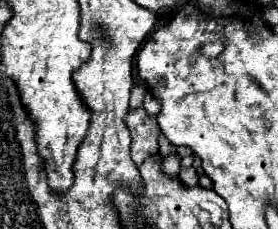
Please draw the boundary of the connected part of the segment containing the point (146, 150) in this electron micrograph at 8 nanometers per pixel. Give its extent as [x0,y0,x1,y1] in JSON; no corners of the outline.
[125,106,159,168]

